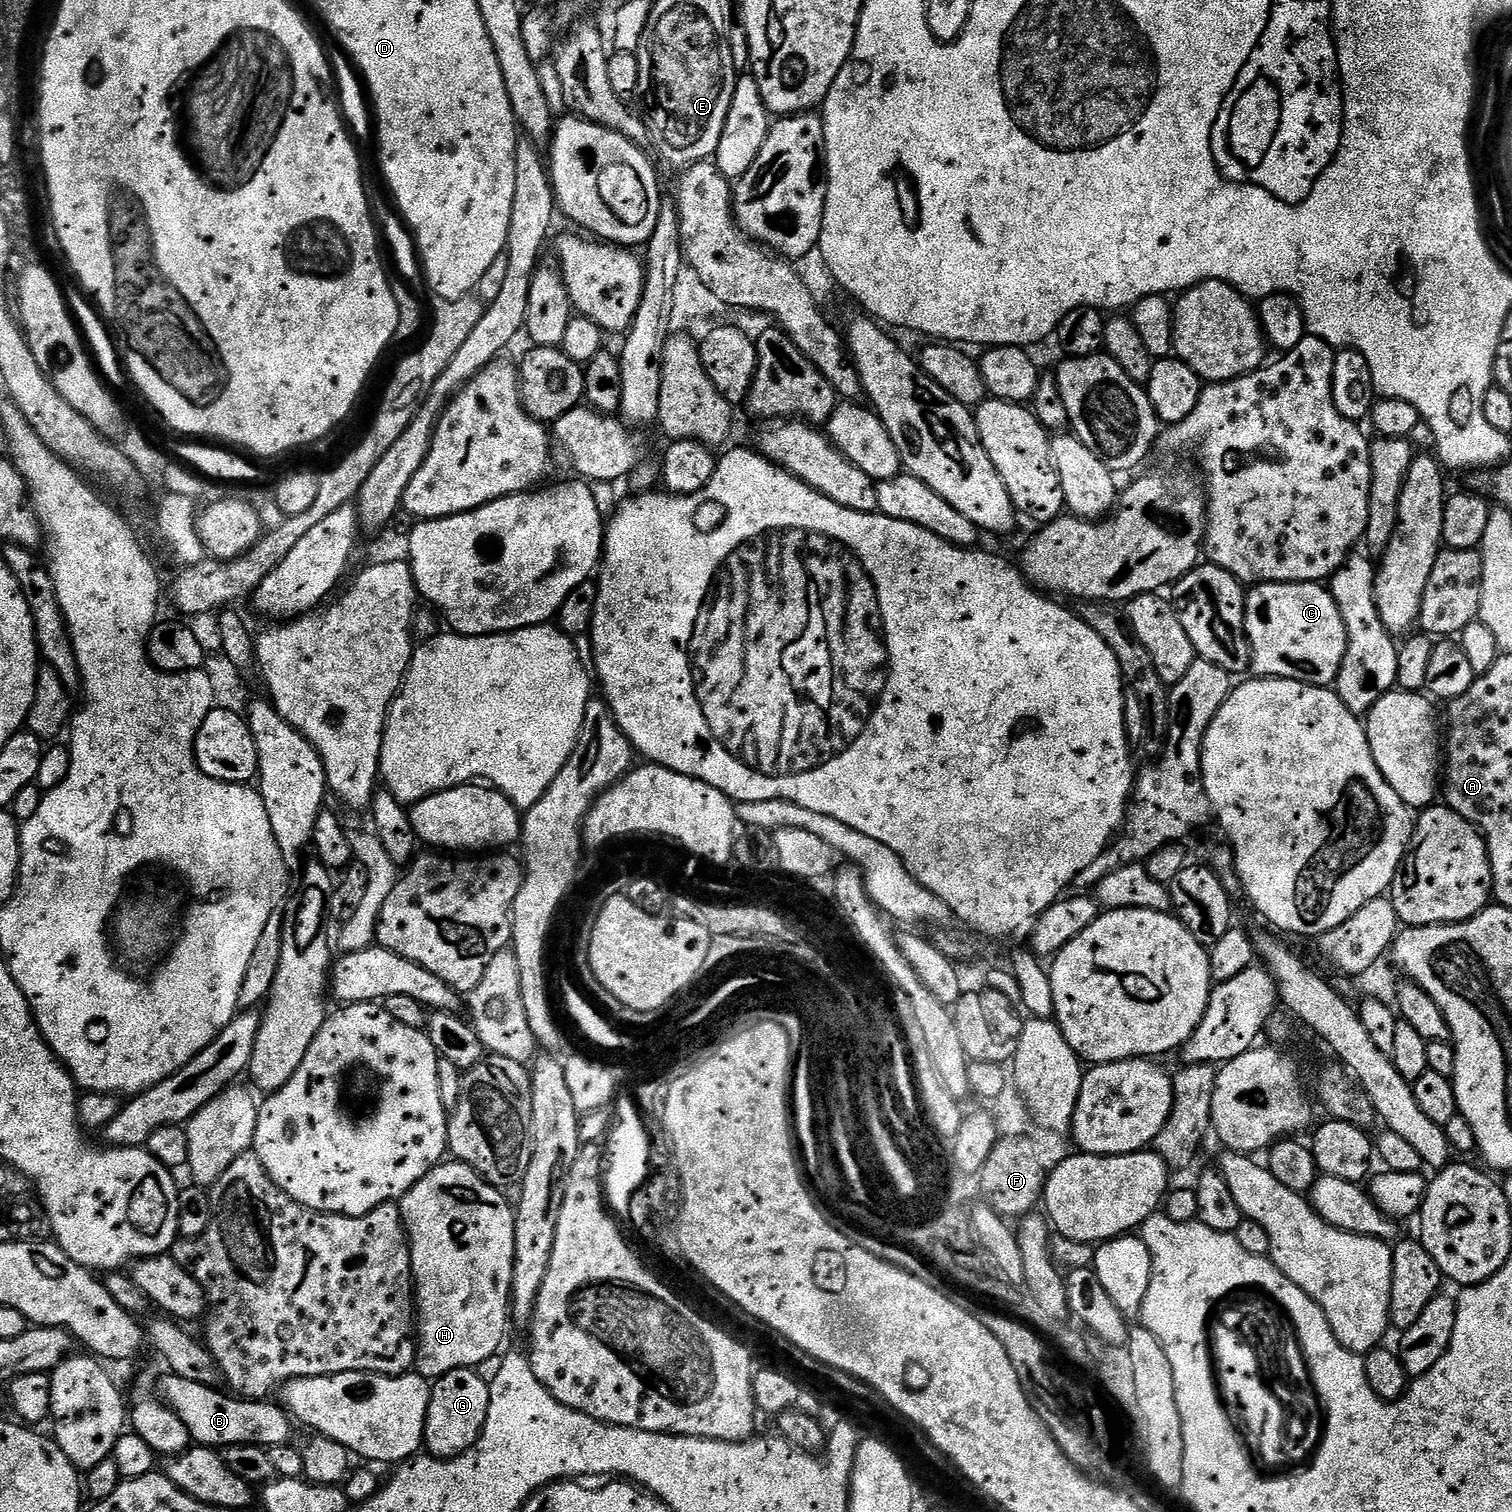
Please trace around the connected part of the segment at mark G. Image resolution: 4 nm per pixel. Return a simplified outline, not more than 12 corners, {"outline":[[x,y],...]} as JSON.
{"outline":[[479,1371],[431,1385],[423,1447],[450,1460],[476,1445],[490,1410]]}

